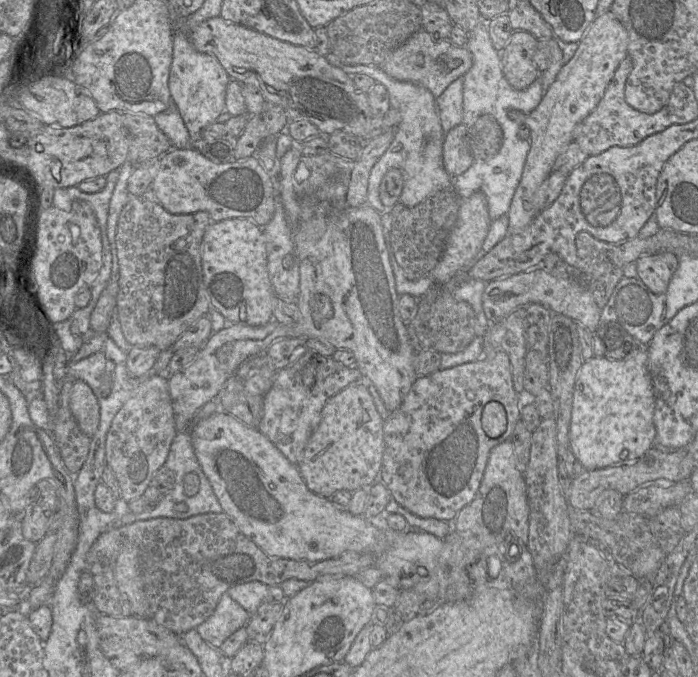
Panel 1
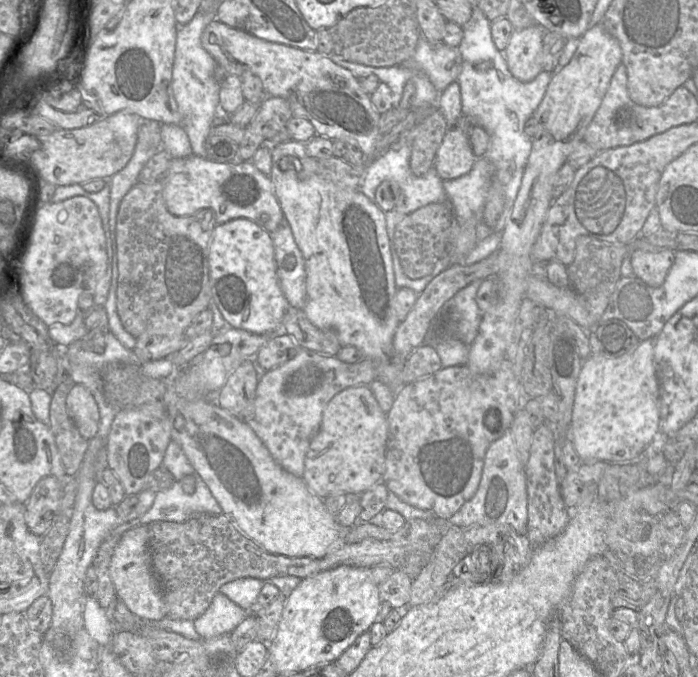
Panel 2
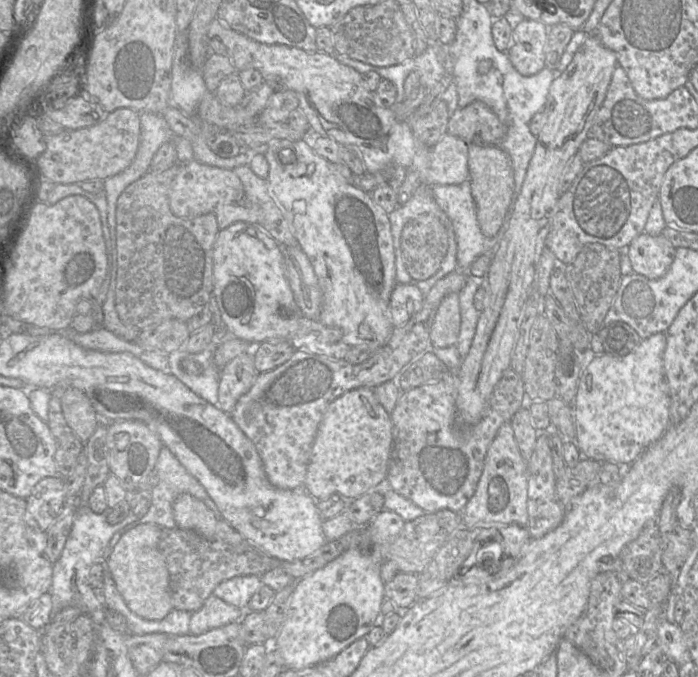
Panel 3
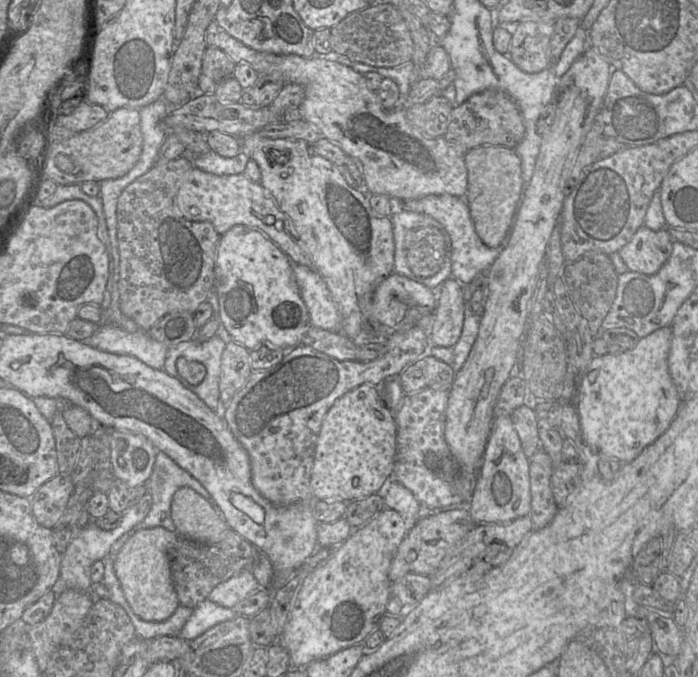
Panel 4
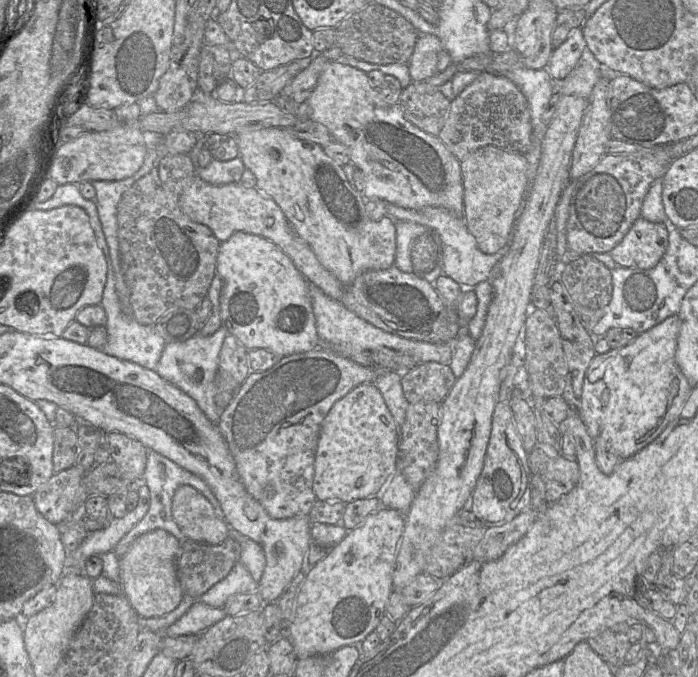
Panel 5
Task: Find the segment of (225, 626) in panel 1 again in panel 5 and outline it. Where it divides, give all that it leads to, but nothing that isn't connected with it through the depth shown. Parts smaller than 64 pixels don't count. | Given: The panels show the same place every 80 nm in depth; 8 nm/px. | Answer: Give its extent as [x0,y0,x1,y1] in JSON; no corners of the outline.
[164,601,227,636]

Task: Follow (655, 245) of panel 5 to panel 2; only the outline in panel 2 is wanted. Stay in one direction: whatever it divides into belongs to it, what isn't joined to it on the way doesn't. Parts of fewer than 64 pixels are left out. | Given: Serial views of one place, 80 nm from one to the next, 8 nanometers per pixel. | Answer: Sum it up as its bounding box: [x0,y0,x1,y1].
[629,249,675,287]

